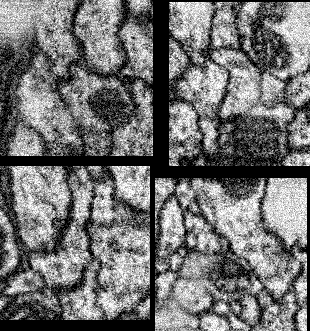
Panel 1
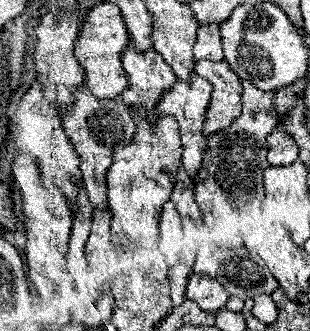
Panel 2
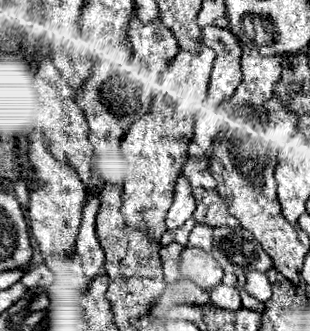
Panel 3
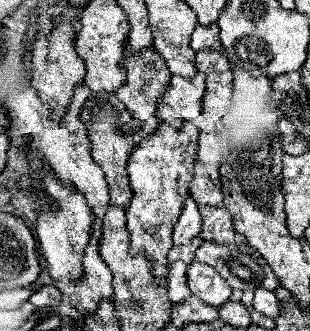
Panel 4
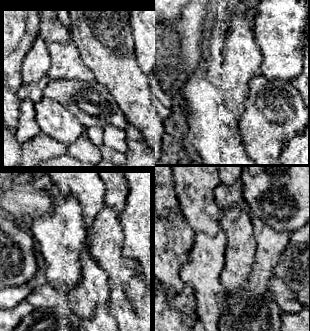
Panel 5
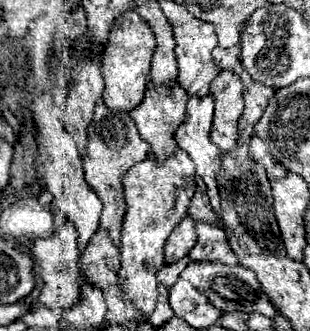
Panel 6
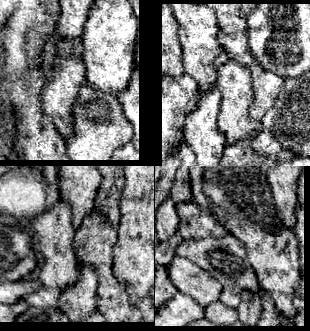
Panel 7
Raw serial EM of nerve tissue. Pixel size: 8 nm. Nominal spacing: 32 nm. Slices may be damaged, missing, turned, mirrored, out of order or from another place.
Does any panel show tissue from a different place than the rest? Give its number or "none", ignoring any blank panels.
none

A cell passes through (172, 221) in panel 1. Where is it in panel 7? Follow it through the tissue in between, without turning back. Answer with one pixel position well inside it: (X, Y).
(167, 218)

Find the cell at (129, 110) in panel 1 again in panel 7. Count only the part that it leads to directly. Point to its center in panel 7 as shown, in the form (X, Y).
(99, 119)

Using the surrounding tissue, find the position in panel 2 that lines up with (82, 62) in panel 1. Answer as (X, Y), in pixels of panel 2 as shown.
(80, 83)

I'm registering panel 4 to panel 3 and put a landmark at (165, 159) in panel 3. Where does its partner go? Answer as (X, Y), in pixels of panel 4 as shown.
(170, 176)

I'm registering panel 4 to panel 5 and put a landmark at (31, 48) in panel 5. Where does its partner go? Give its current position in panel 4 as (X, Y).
(183, 212)

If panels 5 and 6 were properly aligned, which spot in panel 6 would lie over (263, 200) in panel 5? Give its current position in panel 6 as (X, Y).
(257, 59)

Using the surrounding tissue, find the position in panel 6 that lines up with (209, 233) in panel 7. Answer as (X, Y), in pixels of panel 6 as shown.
(220, 259)

